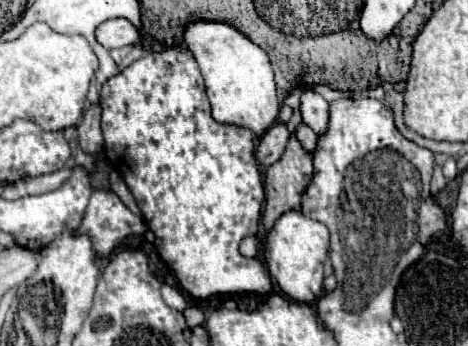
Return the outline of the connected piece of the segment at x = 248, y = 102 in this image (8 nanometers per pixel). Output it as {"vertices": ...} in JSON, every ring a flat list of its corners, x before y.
{"vertices":[[214,21,190,23,186,27,184,41,200,65,206,83,206,95,212,105,212,117,222,125,238,125,250,129,256,137,262,137,276,123,280,113,274,71,266,51,254,45,232,25]]}

